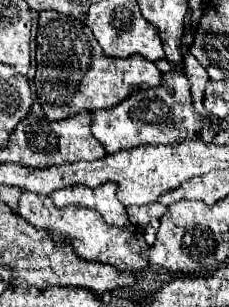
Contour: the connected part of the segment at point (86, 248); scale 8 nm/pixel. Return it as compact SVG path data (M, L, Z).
M23 192L19 200L19 216L23 216L27 222L31 222L37 228L43 228L49 232L53 242L69 244L75 248L77 256L83 260L95 260L95 262L107 262L113 264L121 270L127 270L131 274L141 272L147 268L147 242L143 238L143 230L139 226L129 226L129 228L111 228L105 224L105 220L83 206L65 206L65 208L55 208L49 196L35 196L33 192Z

